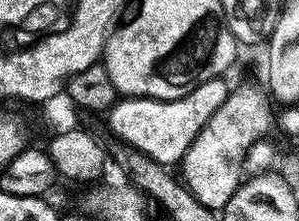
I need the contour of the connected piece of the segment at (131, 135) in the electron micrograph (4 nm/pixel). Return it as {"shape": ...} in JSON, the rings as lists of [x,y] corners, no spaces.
{"shape":[[[225,77],[213,78],[188,92],[188,96],[161,102],[155,98],[123,97],[108,111],[110,130],[131,151],[146,154],[152,161],[163,164],[181,163],[186,149],[196,140],[200,128],[208,124],[212,112],[224,104],[228,93]]]}

